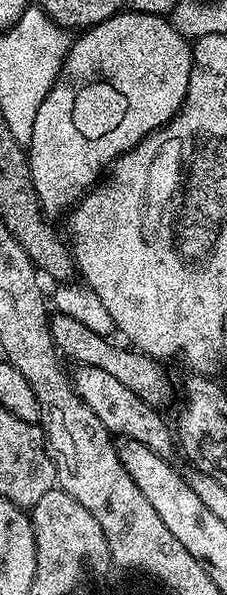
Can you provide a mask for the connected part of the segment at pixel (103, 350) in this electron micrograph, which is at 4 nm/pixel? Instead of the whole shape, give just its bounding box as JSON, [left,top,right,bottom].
[50,312,172,410]

